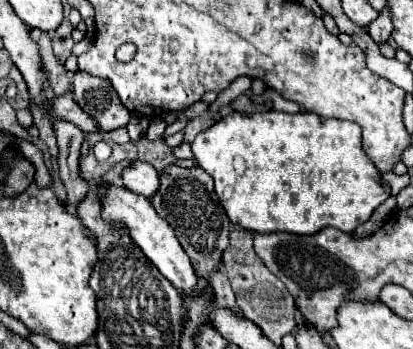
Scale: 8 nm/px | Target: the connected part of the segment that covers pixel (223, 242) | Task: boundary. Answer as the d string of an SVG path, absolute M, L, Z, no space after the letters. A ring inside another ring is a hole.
M171 164L161 172L159 182L161 186L151 198L151 204L157 212L165 212L165 220L173 224L173 230L183 250L189 254L193 268L197 270L197 274L201 274L201 278L209 282L211 288L211 274L221 268L221 258L229 246L229 230L231 230L231 222L225 210L221 210L221 204L217 202L217 194L213 190L213 178L199 166L181 168Z

